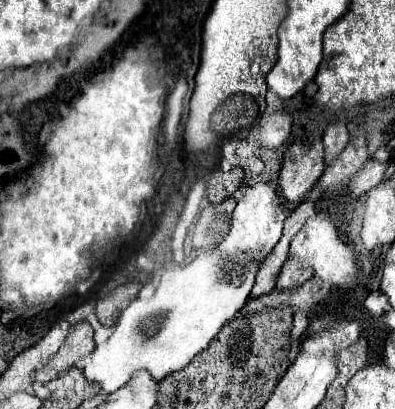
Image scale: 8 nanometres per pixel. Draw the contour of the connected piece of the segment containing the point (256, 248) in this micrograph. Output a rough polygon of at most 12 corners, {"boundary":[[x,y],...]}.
{"boundary":[[253,184],[217,250],[265,258],[287,212],[277,188]]}

